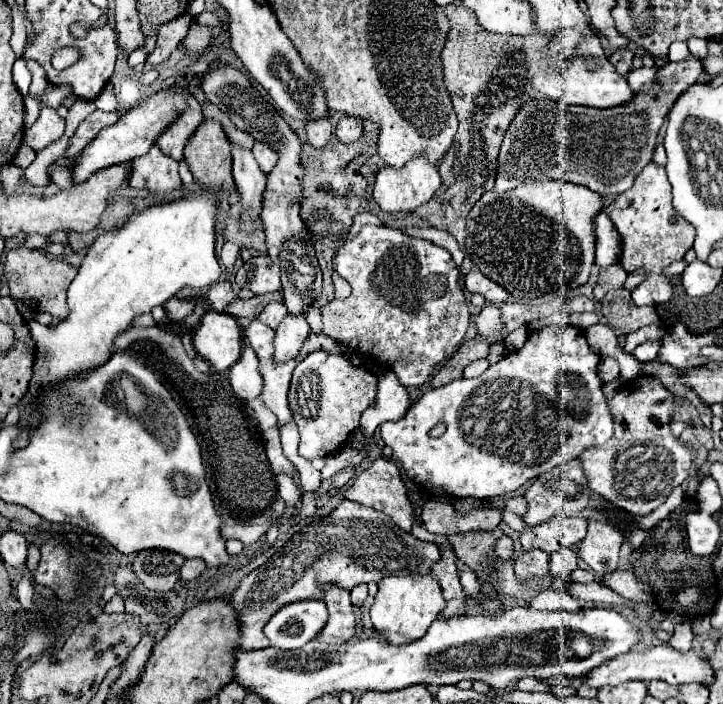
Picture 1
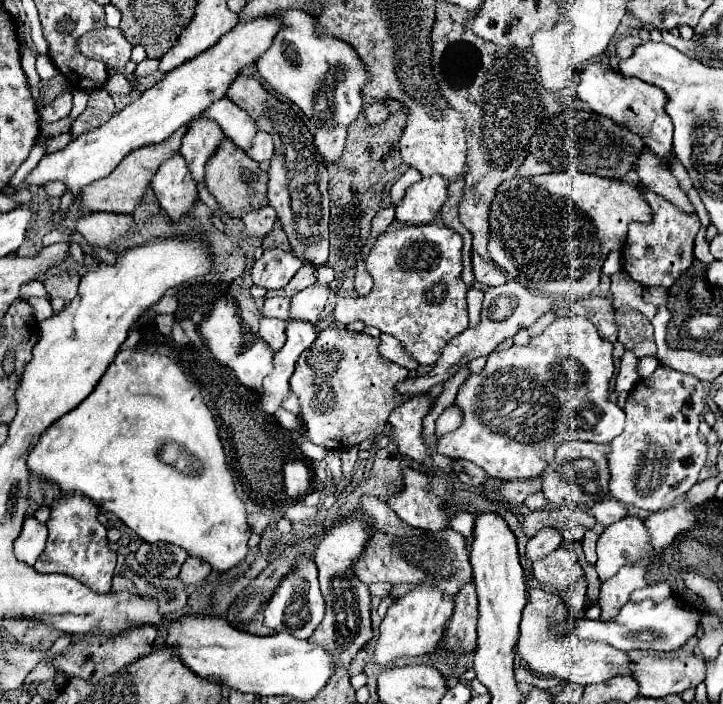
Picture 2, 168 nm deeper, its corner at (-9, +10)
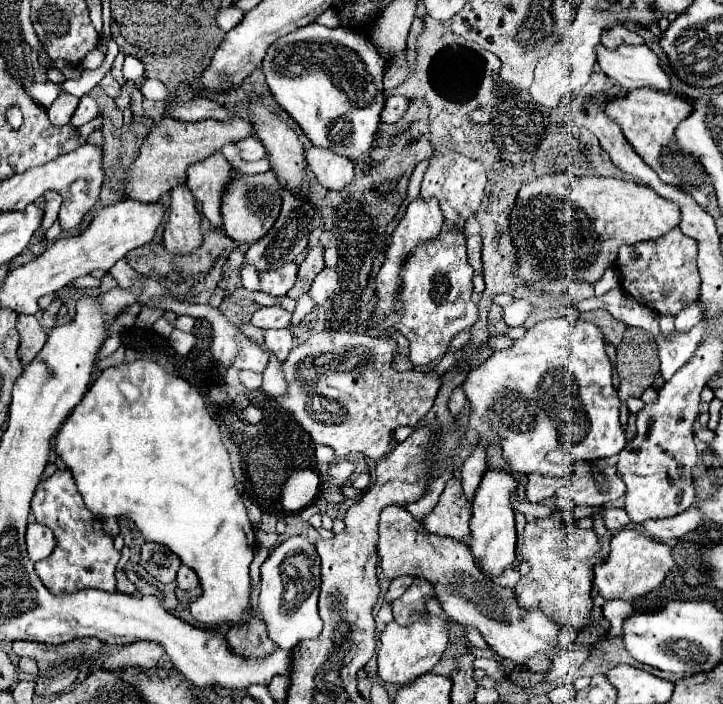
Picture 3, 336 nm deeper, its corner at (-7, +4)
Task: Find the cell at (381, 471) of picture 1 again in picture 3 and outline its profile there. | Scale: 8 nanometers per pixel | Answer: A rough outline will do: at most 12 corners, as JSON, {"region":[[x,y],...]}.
{"region":[[460,480],[446,482],[424,530],[466,542],[472,510]]}

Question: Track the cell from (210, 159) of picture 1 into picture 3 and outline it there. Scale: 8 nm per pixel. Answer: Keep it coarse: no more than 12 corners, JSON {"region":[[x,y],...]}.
{"region":[[272,172],[230,180],[222,194],[224,234],[260,240],[280,212]]}

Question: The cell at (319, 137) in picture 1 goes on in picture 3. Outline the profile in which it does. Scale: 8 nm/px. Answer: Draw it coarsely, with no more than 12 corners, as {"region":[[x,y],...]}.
{"region":[[312,146],[306,160],[328,190],[342,190],[354,176],[354,162]]}

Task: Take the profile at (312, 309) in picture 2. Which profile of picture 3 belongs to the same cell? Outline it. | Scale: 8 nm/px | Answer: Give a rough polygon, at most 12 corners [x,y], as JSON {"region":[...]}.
{"region":[[324,268],[312,282],[308,296],[324,304],[338,286],[334,268]]}

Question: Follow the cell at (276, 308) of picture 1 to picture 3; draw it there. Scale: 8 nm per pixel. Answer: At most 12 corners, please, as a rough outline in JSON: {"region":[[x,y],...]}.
{"region":[[282,306],[258,308],[252,324],[258,328],[286,328],[292,314]]}

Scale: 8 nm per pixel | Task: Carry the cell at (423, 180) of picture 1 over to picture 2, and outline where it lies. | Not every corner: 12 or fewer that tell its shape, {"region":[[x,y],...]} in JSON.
{"region":[[442,176],[422,178],[396,206],[400,224],[430,224],[448,198]]}

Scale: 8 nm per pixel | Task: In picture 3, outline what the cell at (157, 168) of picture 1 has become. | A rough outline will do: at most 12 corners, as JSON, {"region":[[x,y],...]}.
{"region":[[188,184],[170,190],[168,252],[202,244],[202,218]]}

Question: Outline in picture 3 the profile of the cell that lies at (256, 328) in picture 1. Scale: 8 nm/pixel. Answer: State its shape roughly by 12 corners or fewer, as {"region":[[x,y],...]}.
{"region":[[288,328],[264,332],[264,344],[278,360],[294,348]]}

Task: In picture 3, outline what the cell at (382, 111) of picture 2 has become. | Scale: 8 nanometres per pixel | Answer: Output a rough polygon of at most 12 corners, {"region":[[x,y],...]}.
{"region":[[390,96],[382,122],[394,124],[408,108],[404,96]]}

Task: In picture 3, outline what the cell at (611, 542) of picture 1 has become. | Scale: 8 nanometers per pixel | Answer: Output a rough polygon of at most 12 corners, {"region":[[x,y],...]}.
{"region":[[642,530],[610,538],[594,568],[604,600],[634,602],[672,568],[666,544]]}

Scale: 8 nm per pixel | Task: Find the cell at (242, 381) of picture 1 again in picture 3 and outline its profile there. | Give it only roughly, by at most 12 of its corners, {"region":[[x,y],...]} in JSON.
{"region":[[250,342],[234,358],[236,368],[262,372],[268,352]]}

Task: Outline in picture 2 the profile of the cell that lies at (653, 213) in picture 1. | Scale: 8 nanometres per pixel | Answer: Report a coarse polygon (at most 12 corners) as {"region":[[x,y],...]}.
{"region":[[644,192],[656,216],[632,224],[622,268],[672,288],[694,262],[698,216]]}

